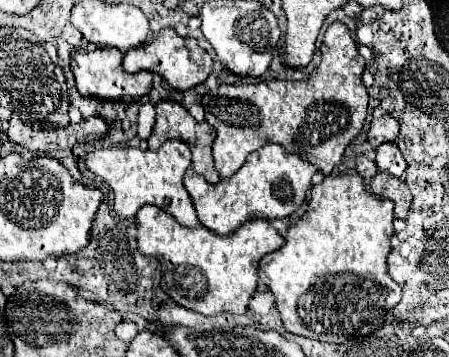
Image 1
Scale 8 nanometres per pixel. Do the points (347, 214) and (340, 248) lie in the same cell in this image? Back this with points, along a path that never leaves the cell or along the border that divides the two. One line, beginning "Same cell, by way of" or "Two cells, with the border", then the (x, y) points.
Same cell, by way of (342, 230)

